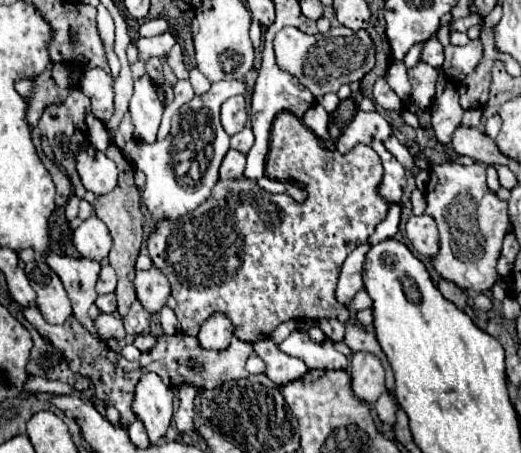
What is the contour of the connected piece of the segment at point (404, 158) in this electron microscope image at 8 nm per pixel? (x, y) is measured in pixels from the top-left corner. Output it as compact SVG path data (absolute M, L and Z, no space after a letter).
M391 135L391 137L387 137L383 145L387 147L387 151L389 151L389 153L391 153L391 155L401 163L401 165L405 165L405 167L407 167L407 169L411 169L413 173L417 173L417 167L413 165L413 157L411 157L411 155L409 155L409 151L399 143L399 139L397 139L397 137L393 137L393 135Z

